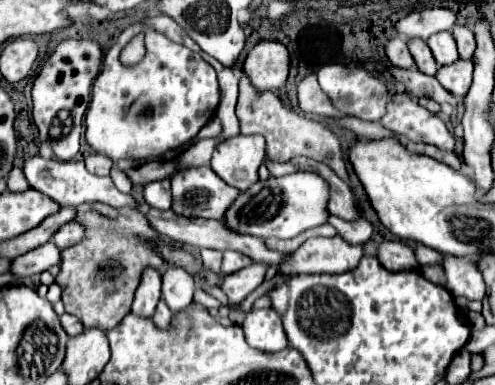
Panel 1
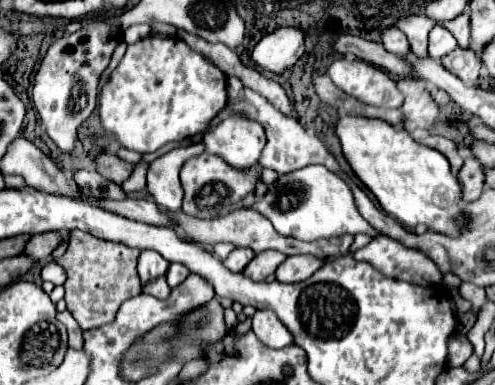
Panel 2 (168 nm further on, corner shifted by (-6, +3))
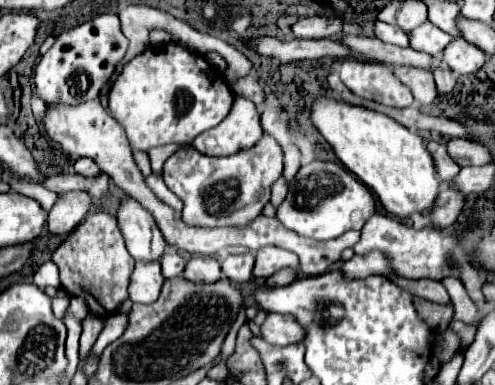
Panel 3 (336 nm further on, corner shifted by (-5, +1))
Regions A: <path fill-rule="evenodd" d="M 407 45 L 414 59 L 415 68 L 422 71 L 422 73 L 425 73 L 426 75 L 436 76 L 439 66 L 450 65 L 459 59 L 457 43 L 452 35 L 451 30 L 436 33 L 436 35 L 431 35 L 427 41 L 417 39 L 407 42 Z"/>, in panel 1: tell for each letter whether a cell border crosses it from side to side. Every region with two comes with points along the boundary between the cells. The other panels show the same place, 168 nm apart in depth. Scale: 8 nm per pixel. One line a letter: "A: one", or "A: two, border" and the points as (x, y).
A: two, border (427, 41), (426, 46), (431, 51), (433, 59), (439, 65)

